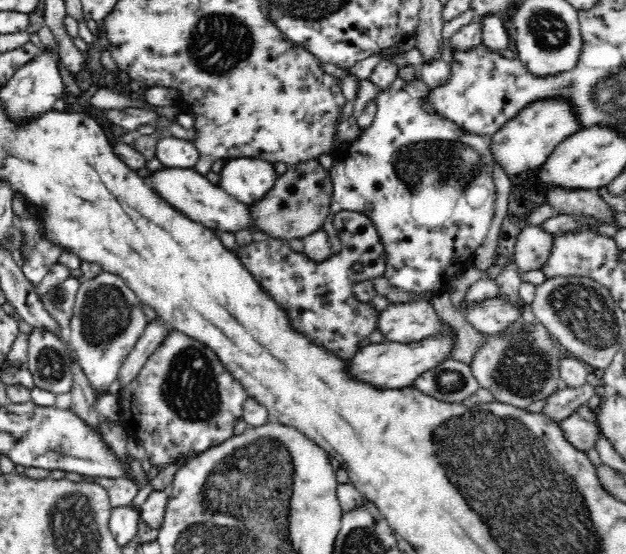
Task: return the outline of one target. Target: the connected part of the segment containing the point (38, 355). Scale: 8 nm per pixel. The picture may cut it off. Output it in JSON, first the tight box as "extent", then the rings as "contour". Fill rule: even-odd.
{"extent":[28,327,77,393],"contour":[[[33,327],[28,338],[28,368],[34,377],[34,386],[51,393],[69,393],[73,389],[72,365],[77,362],[74,348],[57,331]]]}

